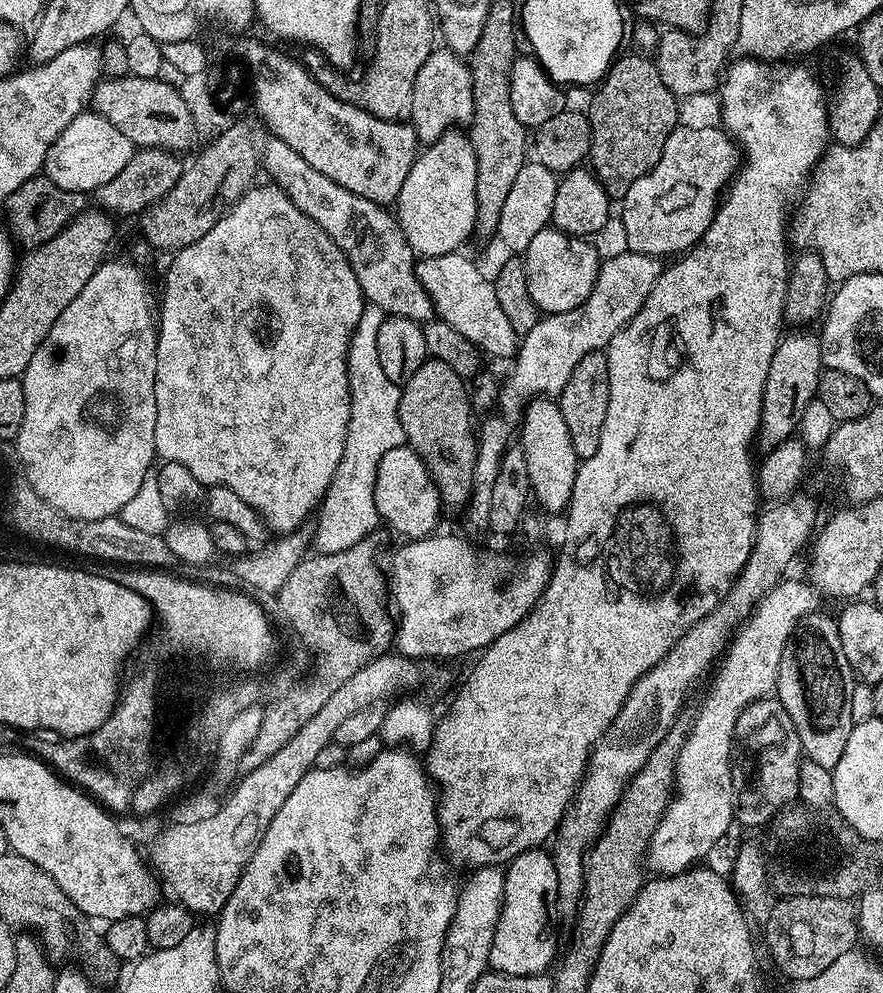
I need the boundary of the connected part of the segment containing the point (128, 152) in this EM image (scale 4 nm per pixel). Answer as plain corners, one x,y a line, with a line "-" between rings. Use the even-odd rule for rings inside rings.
86,110
77,115
52,143
42,170
60,189
88,194
112,181
128,164
133,151
130,140
108,119

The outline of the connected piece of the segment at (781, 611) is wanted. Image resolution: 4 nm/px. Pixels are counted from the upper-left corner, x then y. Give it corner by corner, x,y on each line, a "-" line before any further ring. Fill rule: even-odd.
785,578
776,584
756,603
756,609
751,616
740,625
739,631
733,635
718,667
715,669
716,677
696,712
696,721
692,724
688,736
683,737
680,753
676,759
674,773
674,795
668,801
668,808
662,814
654,834
648,839
646,853
647,867
652,867
657,877
677,876
679,872
686,872
723,838
728,832
728,827
734,822
734,789
731,784
731,770
734,765
732,759
732,742
735,737
735,720
745,707
753,701
767,697
776,687
778,678
778,666
782,662
782,650
790,638
796,623
808,615
817,611
817,593
806,582
799,584
796,580

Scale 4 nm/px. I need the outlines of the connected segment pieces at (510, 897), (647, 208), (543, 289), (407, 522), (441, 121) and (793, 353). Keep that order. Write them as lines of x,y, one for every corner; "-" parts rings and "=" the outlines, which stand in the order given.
543,847
526,850
513,856
503,869
504,896
489,946
488,967
493,972
526,976
547,973
553,967
556,928
552,925
552,907
555,909
558,904
556,874
551,855
544,851
=
677,126
666,138
665,148
657,164
644,177
638,178
622,199
624,209
620,212
620,220
624,223
627,251
667,258
666,256
675,257
694,248
702,234
706,234
722,199
722,193
729,187
737,171
738,145
723,127
694,130
=
545,226
530,238
530,246
522,259
526,270
526,286
530,298
534,300
541,313
558,313
574,310
582,306
594,290
598,278
602,256
587,239
567,236
554,226
=
406,444
394,447
382,456
378,474
375,476
375,506
381,519
404,535
404,538
423,539
437,529
435,526
440,516
440,508
442,509
440,492
432,483
425,464
=
440,46
429,54
414,80
410,123
416,131
416,139
421,145
429,146
457,126
464,126
474,114
474,90
472,89
472,69
455,52
=
796,330
793,336
785,335
776,347
774,358
770,362
770,374
766,374
766,390
760,415
758,444
764,450
771,450
797,431
801,412
809,399
815,397
819,390
822,373
820,358
820,341
808,330

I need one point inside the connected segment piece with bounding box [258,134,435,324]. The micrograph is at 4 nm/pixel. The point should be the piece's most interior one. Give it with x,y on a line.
369,233

